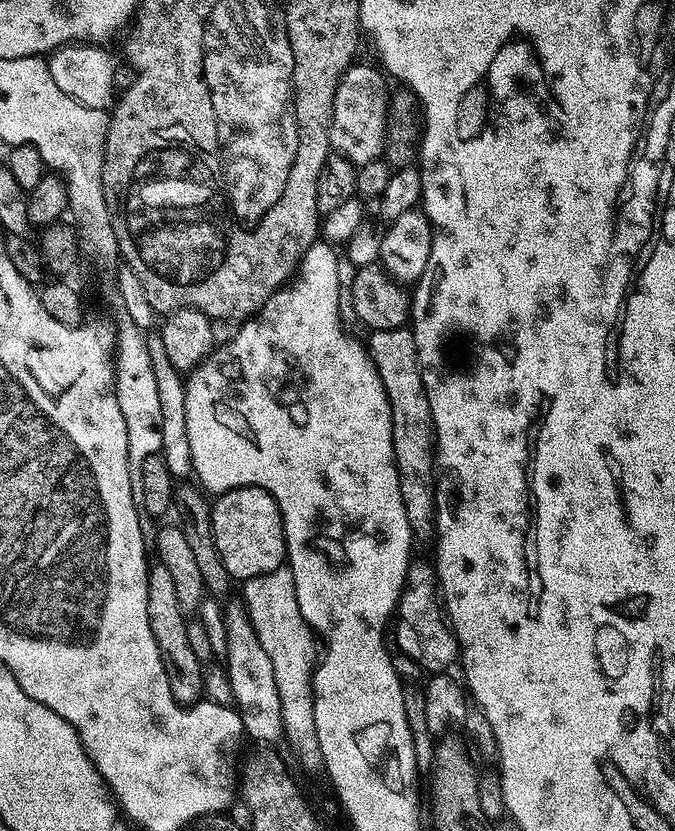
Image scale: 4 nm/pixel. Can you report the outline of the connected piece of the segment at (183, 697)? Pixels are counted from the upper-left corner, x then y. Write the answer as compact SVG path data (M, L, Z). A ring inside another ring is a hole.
M156 562L148 570L148 597L146 610L150 614L150 630L158 642L158 650L164 655L164 672L170 678L170 690L181 702L196 702L204 691L204 673L198 654L190 646L188 637L189 617L178 606L178 590L174 586L174 574L162 562Z

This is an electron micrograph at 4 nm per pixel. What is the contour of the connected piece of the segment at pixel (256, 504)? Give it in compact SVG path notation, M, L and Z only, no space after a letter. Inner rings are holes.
M232 488L215 497L212 509L214 546L222 558L222 566L232 575L233 581L243 582L270 574L270 570L285 563L284 527L282 516L274 498L261 488Z

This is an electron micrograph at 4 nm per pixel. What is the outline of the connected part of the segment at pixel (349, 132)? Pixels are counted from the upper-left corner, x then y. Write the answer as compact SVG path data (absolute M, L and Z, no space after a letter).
M353 63L338 82L332 107L332 122L328 126L328 142L331 151L348 148L349 158L352 156L352 148L356 148L356 166L368 163L381 155L385 145L384 122L388 118L390 95L389 81L382 75L381 69L376 66L367 68L360 63Z

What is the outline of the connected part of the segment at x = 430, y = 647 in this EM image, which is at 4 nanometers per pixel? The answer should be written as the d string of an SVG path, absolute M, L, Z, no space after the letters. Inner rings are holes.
M413 563L408 569L404 583L404 592L400 596L398 615L394 620L396 628L395 647L408 655L428 674L444 674L451 664L458 660L456 633L452 631L446 613L442 607L440 594L436 586L436 574L431 563Z

